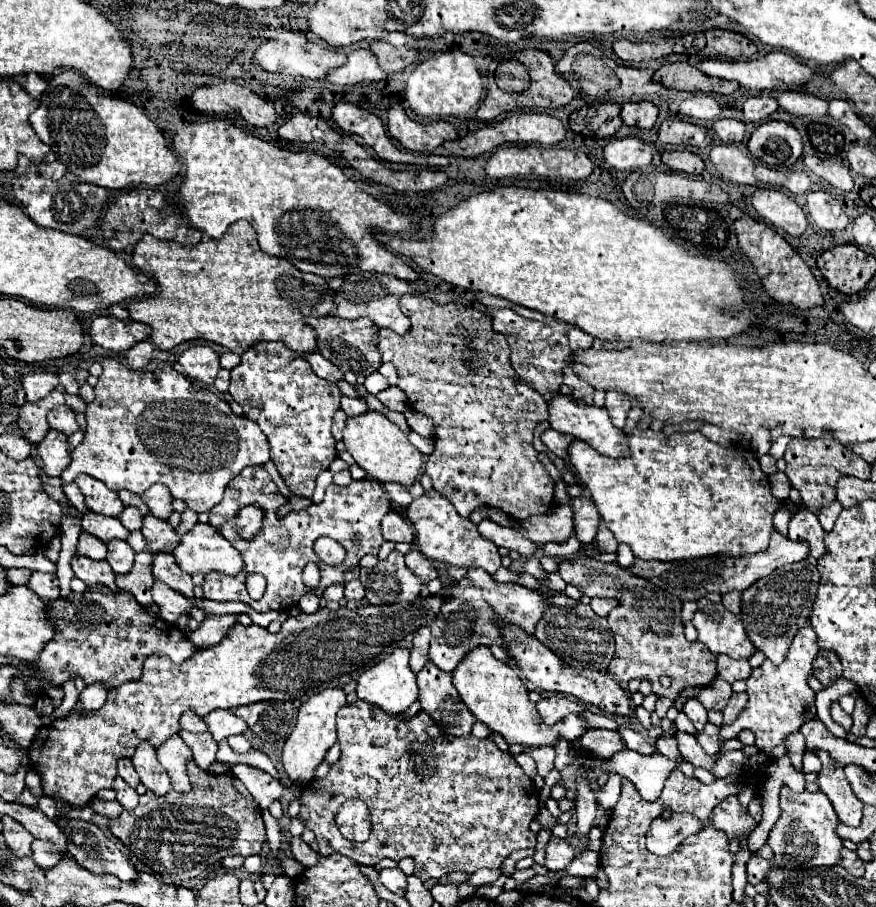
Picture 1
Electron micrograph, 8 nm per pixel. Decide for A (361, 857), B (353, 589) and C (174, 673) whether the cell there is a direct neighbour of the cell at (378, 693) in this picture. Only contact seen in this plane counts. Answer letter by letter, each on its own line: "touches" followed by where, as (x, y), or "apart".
A: touches (378, 706)
B: apart
C: touches (371, 664)

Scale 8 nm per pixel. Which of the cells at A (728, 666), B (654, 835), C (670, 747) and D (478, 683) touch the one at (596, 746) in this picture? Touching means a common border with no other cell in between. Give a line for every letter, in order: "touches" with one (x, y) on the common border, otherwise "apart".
A: apart
B: apart
C: apart
D: touches (582, 735)

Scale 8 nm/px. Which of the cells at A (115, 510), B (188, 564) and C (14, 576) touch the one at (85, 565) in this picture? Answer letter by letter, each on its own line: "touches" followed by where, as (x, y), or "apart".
A: apart
B: apart
C: apart

